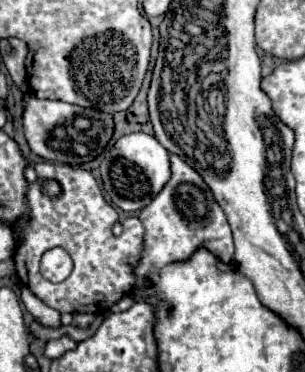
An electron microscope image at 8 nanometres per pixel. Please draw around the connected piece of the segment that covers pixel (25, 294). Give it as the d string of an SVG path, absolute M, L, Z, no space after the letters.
M22 286L20 290L20 300L24 302L26 310L46 328L60 328L62 322L60 322L60 314L56 310L52 310L50 306L46 306L42 300L38 300L26 286Z

